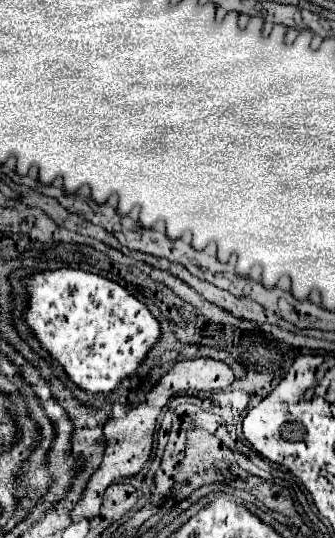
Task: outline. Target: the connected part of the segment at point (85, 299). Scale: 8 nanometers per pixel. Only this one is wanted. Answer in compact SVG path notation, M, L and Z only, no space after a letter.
M58 269L26 277L24 285L30 293L26 323L42 347L62 363L68 377L90 395L114 391L160 337L160 325L150 311L124 287L100 275Z

